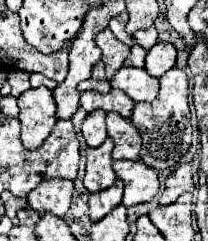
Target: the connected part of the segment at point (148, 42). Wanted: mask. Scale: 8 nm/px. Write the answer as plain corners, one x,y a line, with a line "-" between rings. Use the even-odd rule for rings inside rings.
151,27
151,29
139,29
139,31
135,31
133,35
131,35
143,49
151,49
155,43
157,43
157,29
155,27

